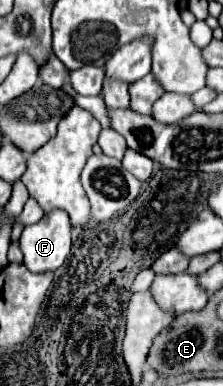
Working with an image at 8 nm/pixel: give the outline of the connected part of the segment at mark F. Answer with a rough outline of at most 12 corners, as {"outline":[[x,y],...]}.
{"outline":[[64,210],[24,226],[24,266],[58,270],[70,254]]}

